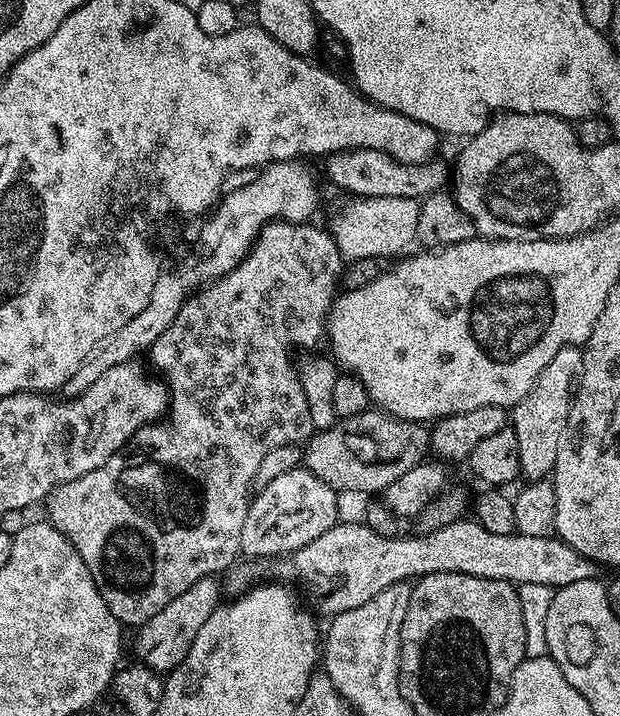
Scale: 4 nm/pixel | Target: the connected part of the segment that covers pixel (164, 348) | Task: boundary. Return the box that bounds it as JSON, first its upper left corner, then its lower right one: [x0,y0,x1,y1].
[46,220,346,625]

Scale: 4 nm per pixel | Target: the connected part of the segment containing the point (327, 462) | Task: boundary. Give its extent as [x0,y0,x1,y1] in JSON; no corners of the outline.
[302,410,430,493]

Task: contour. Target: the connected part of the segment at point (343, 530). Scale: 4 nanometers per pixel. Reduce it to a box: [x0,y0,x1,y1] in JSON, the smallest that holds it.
[275,518,598,618]

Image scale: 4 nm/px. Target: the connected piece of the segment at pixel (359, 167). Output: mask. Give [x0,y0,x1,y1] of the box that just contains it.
[323,148,450,200]

